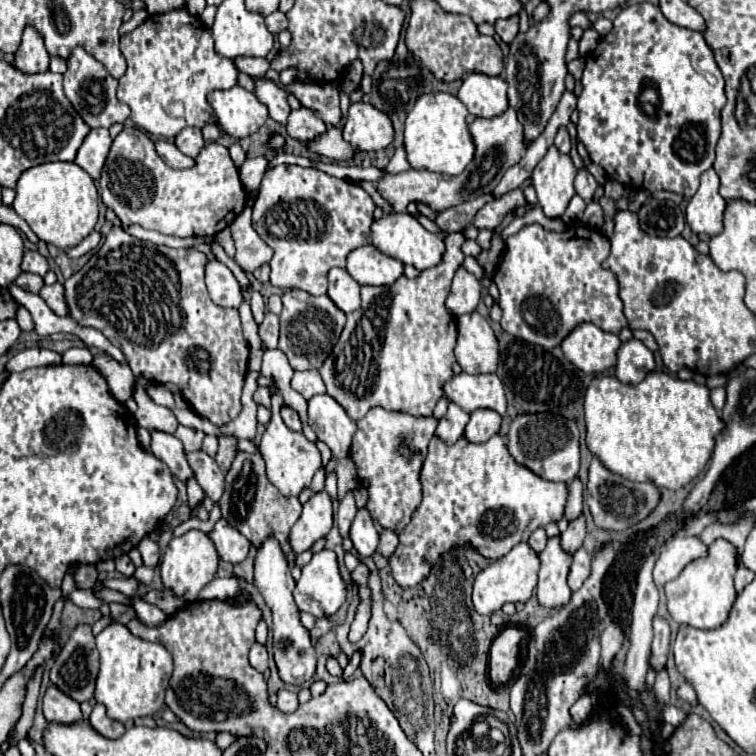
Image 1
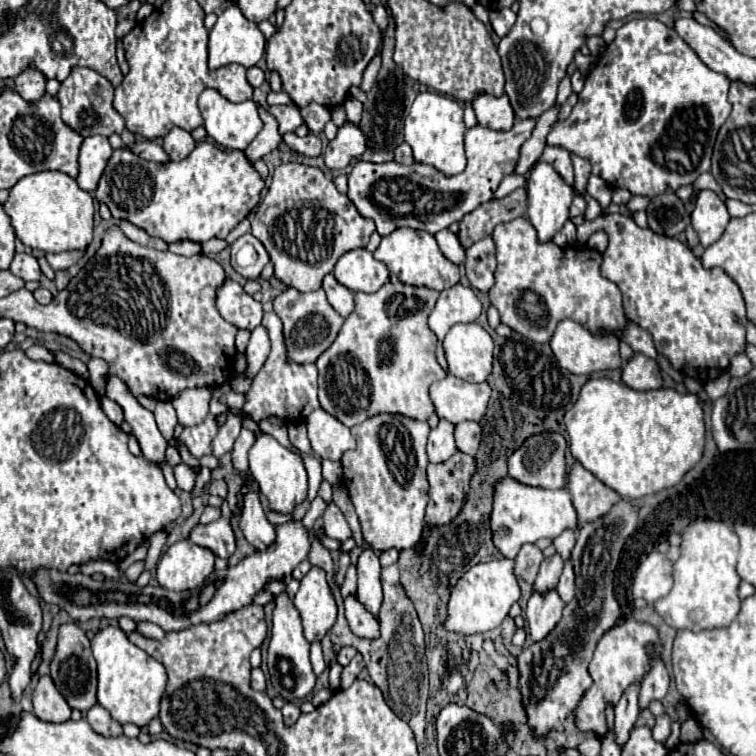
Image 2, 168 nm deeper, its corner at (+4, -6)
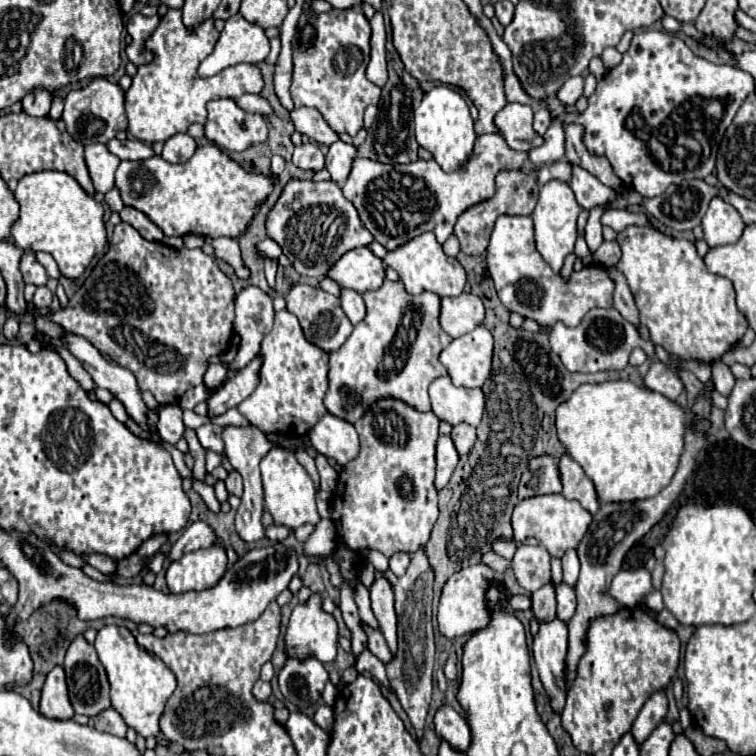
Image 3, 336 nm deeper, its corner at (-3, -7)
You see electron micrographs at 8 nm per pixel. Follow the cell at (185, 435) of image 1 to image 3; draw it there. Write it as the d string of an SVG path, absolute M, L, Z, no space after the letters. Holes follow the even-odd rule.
M203 425L197 429L197 437L199 437L199 443L209 449L209 451L215 451L215 453L221 453L223 451L223 429L217 427L217 425Z

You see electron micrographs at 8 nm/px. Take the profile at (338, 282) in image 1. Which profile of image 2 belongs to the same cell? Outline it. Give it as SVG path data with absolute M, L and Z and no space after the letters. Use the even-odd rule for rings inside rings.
M328 274L324 278L324 284L322 288L326 290L326 296L328 296L328 302L332 304L332 308L340 314L340 316L350 316L352 310L354 310L354 292L348 290L346 286L342 286L332 274Z

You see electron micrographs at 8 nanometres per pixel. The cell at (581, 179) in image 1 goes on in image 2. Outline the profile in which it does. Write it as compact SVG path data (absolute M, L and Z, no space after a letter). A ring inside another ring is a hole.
M572 154L572 164L574 164L574 176L576 176L576 182L574 182L574 188L578 194L584 194L586 192L586 184L588 184L588 176L590 176L590 162L586 158L580 158L580 156L574 156Z

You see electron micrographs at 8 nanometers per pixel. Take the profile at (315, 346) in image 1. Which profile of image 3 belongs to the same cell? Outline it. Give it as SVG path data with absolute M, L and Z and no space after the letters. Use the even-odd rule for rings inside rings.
M299 283L285 295L285 301L287 301L287 311L293 313L299 319L305 339L309 343L317 345L319 349L327 351L327 353L337 351L345 343L345 339L351 335L351 331L353 331L351 321L347 319L347 315L341 309L339 297L329 295L329 293L321 291L319 287L311 287L311 285Z

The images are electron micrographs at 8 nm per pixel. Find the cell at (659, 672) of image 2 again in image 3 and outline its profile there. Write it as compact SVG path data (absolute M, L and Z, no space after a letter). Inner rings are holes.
M657 691L653 693L645 705L641 707L635 723L633 723L633 737L637 737L637 743L645 741L645 737L649 737L649 733L663 721L667 713L667 697L665 697L665 691Z

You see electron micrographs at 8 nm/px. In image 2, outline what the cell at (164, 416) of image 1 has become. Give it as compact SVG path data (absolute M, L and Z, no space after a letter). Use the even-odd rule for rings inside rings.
M158 402L156 410L154 410L154 416L156 416L156 424L158 424L158 430L162 432L162 436L166 440L170 440L172 434L174 434L174 428L178 424L174 406L170 402Z

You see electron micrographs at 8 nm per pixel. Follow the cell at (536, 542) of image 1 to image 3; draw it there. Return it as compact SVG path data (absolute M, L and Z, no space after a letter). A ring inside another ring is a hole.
M519 545L511 567L513 573L519 581L519 585L525 591L537 591L541 585L545 585L545 581L551 581L551 569L549 569L549 559L551 555L547 553L545 547L541 545Z

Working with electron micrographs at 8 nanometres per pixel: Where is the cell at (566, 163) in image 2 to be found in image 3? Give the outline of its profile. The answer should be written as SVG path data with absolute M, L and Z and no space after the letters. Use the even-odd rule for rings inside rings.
M571 165L573 173L571 173L571 189L575 193L577 203L583 209L591 209L595 205L603 205L609 201L617 199L617 193L609 187L605 187L601 181L597 181L597 177L593 177L591 173L587 173L585 169L581 169L579 165Z

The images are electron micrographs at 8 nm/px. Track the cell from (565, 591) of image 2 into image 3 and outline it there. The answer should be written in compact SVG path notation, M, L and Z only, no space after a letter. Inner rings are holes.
M561 583L557 587L557 617L561 617L561 621L567 623L575 613L575 605L577 605L575 587Z

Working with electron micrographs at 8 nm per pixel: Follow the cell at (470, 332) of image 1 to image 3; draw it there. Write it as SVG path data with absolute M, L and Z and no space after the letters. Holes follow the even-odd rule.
M483 325L453 339L441 353L451 381L461 387L483 387L491 375L491 359L493 335Z

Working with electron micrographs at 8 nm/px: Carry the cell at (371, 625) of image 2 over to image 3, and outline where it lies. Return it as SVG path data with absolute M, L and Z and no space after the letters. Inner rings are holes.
M361 623L361 627L363 627L365 635L367 635L367 649L369 649L375 657L379 657L383 663L387 663L393 655L391 655L389 647L387 647L387 641L385 641L383 633L381 633L379 629L369 627L367 623Z

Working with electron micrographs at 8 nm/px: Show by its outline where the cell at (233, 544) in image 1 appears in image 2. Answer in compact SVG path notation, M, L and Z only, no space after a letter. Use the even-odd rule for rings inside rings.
M224 502L221 506L220 520L210 522L210 524L196 524L188 536L190 542L212 550L216 556L220 558L228 558L234 548L236 548L236 540L234 540L234 532L230 528L230 508Z

